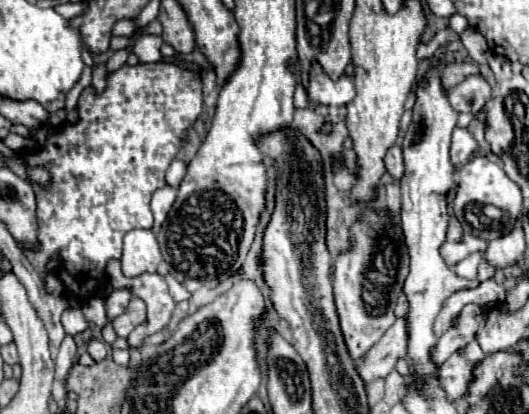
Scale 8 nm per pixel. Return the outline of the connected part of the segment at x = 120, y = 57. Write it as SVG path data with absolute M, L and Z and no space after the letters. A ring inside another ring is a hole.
M117 50L117 52L113 52L113 56L111 56L111 58L107 60L107 64L105 64L107 74L109 74L109 72L115 72L117 68L121 68L121 66L127 62L127 56L129 56L127 50Z

